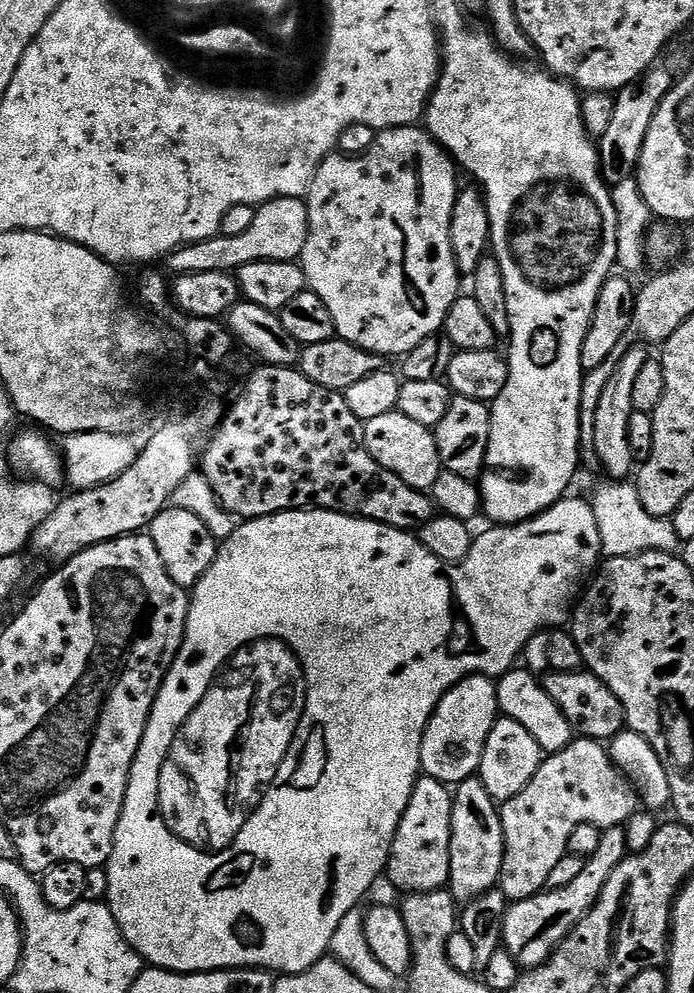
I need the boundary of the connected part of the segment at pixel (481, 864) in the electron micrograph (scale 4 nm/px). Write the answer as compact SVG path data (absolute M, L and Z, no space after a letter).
M479 775L455 785L452 792L452 821L450 822L450 878L446 888L457 905L469 904L474 898L497 887L502 874L504 835L498 802L490 798Z

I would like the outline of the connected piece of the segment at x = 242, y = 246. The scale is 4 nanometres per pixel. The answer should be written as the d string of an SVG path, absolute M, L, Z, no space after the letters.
M279 196L276 200L268 200L255 209L252 221L241 232L233 236L217 234L193 244L183 244L175 252L166 257L167 271L176 276L186 274L207 274L210 270L235 273L250 262L286 262L299 261L302 250L306 246L308 233L308 206L301 197L286 198Z

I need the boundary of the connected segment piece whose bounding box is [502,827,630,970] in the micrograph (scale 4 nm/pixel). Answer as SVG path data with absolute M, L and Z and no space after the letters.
M623 827L605 828L599 836L600 841L592 857L589 855L585 859L582 874L578 874L570 886L548 888L536 896L509 903L504 916L502 947L512 955L521 969L531 970L542 966L555 954L556 947L572 932L573 926L595 906L596 899L602 894L602 886L606 886L606 878L610 878L624 857L629 855Z

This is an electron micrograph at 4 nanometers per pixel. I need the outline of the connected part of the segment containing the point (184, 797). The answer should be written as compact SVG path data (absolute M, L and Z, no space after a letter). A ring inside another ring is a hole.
M565 498L553 508L520 524L492 526L489 529L489 532L481 536L479 533L473 539L470 554L466 554L459 564L448 564L426 550L419 535L411 531L327 510L279 512L243 521L234 534L217 547L210 570L206 570L204 577L191 589L182 646L158 690L142 742L138 742L138 754L134 754L134 766L130 766L126 798L122 802L122 814L114 830L114 846L106 865L106 903L118 922L120 935L141 960L151 967L165 968L167 972L259 968L273 974L293 976L329 955L338 922L358 907L359 900L387 869L398 822L410 802L412 787L422 772L422 738L438 702L467 676L503 676L521 659L530 638L539 632L567 625L570 613L602 560L602 538L598 534L596 515L587 499ZM231 656L232 661L216 680L220 667ZM228 778L260 778L260 782L268 784L260 805L252 812L246 826L240 825L242 818L238 812L234 812L232 818L232 812L226 812L224 808Z

